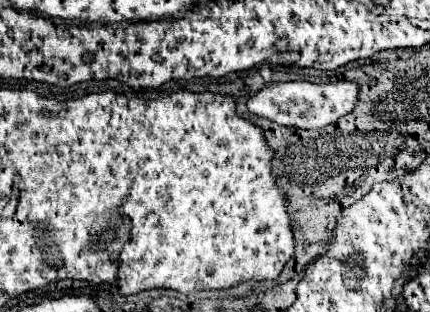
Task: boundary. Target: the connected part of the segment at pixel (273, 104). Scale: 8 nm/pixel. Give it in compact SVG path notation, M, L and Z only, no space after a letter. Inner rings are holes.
M277 82L261 88L247 100L247 110L255 116L267 118L281 126L295 128L323 128L333 124L343 114L353 110L357 102L357 84L355 82L335 82L335 84L311 84L311 82Z

